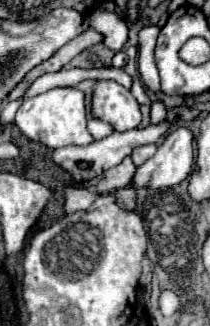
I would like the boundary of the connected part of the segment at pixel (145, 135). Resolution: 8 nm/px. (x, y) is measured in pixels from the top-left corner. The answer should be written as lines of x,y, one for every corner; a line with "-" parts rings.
164,119
162,123
156,125
148,125
144,129
132,129
132,131
122,131
122,133
112,133
100,141
92,141
88,147
60,147
54,149
54,163
62,165
68,173
72,173
72,177
76,181
88,181
96,175
100,175
102,171
118,165
126,155
130,155
136,147
146,145
146,143
156,143
162,135
166,135
172,127
176,125
176,119

